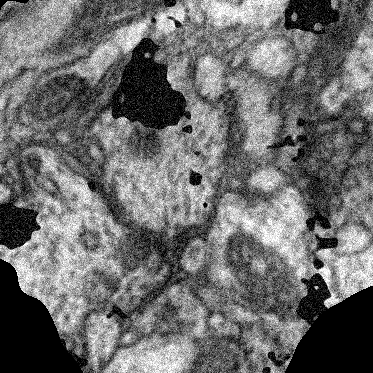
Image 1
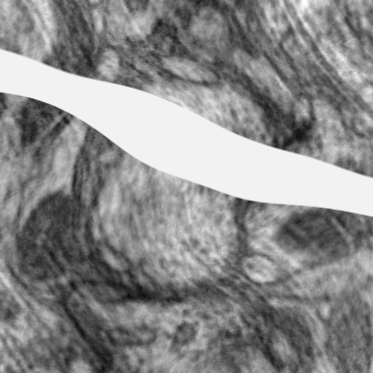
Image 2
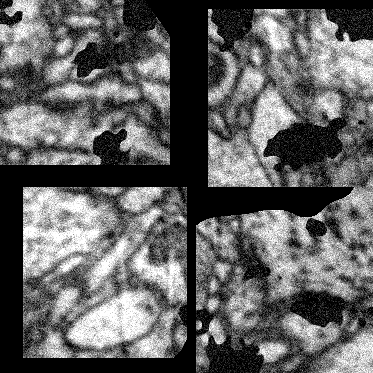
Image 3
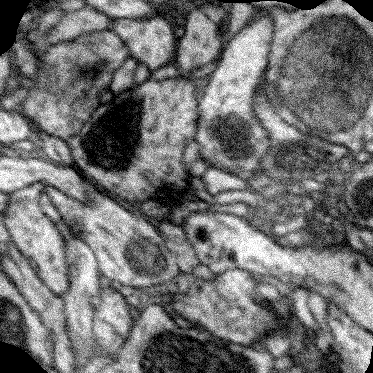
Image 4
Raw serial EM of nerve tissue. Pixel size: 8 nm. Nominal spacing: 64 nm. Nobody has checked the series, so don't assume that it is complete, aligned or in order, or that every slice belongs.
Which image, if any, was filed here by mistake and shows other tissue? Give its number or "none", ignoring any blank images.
4

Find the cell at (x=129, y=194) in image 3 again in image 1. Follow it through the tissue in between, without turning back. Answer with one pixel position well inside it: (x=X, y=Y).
(x=192, y=256)

